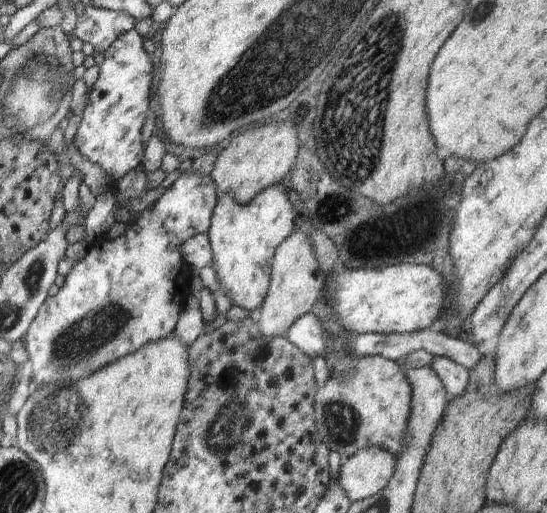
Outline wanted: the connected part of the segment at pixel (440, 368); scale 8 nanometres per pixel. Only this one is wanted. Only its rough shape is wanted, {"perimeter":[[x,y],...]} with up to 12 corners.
{"perimeter":[[433,356],[431,368],[448,397],[461,396],[469,369],[446,356]]}

